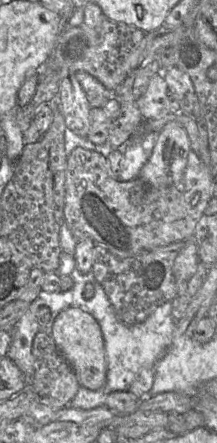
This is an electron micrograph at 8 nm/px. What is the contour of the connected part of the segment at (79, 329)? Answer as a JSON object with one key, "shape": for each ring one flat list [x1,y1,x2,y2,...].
{"shape":[[67,308,56,317,52,337,65,359,72,366,80,386,90,390,99,390,106,384,107,361,105,344,97,320,80,308]]}

